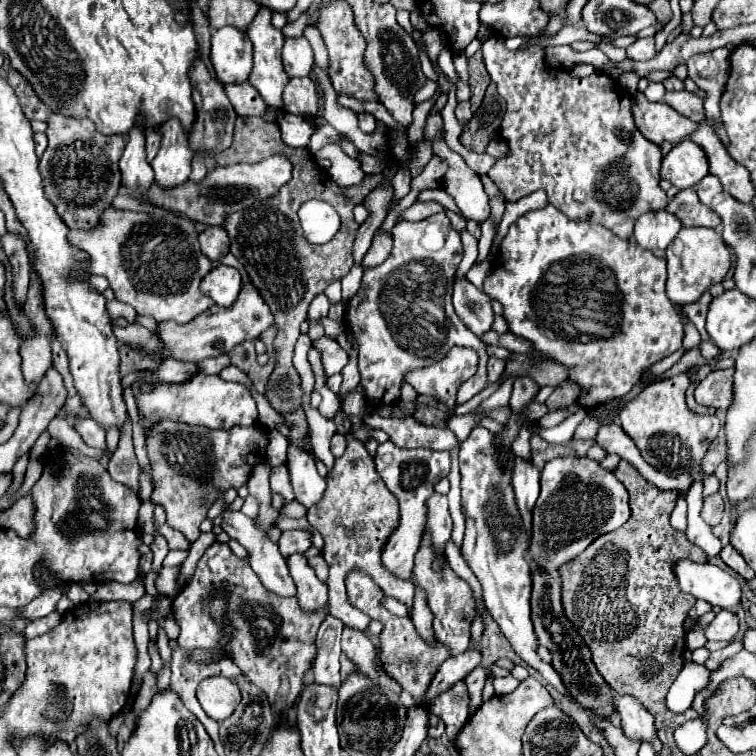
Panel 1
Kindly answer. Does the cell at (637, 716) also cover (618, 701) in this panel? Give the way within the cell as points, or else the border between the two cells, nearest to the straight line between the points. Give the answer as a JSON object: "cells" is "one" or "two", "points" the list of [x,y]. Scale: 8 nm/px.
{"cells":"one","points":[[628,707]]}

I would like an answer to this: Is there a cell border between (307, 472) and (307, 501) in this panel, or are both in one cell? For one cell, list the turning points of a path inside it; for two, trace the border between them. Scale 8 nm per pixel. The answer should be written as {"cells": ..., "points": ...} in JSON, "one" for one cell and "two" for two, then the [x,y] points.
{"cells":"one","points":[[308,498]]}

